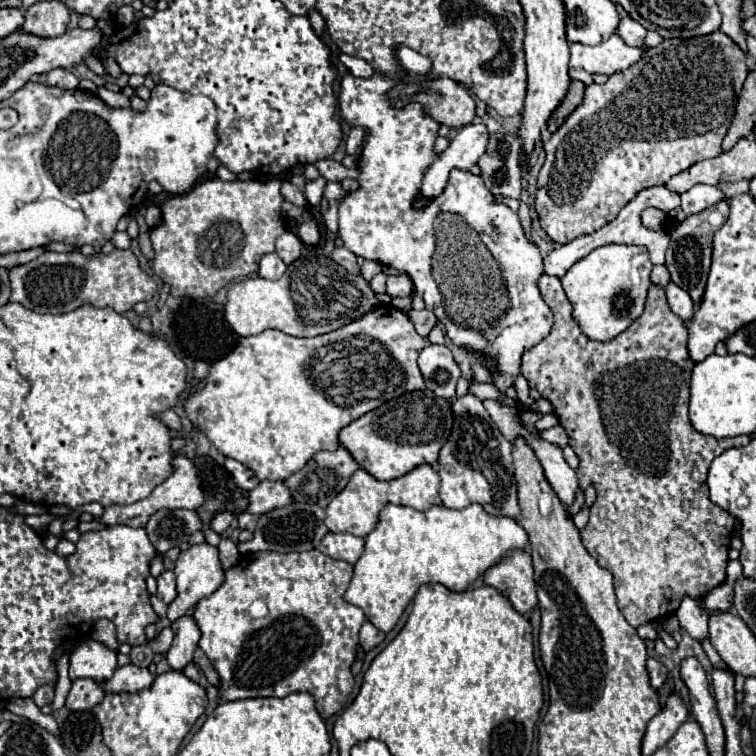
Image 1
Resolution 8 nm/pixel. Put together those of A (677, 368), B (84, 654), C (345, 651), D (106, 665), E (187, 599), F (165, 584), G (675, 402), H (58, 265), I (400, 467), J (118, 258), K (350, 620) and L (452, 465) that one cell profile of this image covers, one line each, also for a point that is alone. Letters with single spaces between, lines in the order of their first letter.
A G
B D
C K
E
F
H J
I
L

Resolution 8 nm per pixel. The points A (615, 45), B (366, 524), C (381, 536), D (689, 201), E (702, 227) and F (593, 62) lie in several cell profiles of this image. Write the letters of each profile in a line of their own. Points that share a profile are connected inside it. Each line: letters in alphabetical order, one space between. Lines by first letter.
A F
B
C
D
E

